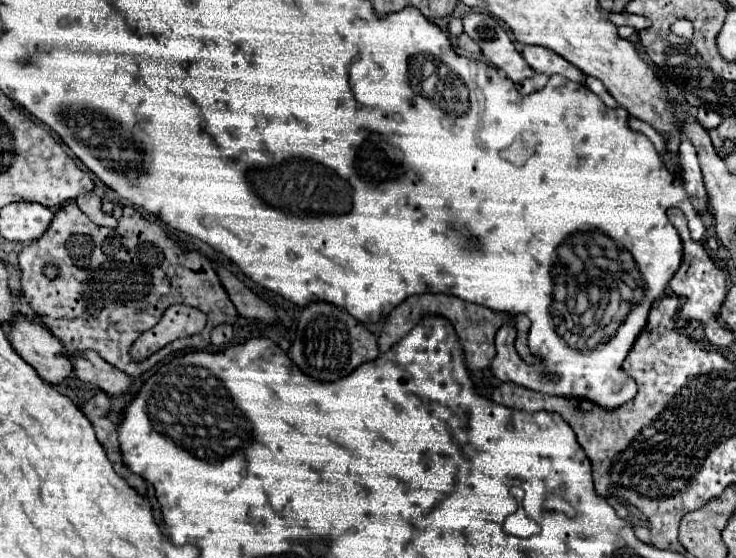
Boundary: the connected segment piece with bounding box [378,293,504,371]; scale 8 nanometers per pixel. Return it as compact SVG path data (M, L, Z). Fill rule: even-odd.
M426 293L426 295L416 295L416 297L408 297L402 305L398 305L390 317L384 321L384 329L382 329L382 335L378 339L378 345L380 345L380 353L386 353L390 351L414 325L418 325L418 321L426 315L442 315L446 317L450 323L454 323L454 329L456 329L456 335L460 339L460 345L464 349L464 359L466 359L466 367L470 371L476 371L476 369L486 369L494 355L496 355L496 349L494 349L494 335L496 331L500 329L500 325L504 323L504 315L500 313L494 313L486 307L480 307L480 305L474 305L474 303L466 303L454 295L434 295L434 293Z

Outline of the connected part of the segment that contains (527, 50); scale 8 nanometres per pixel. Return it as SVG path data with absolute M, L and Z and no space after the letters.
M524 47L522 55L536 73L544 73L548 77L562 75L562 77L578 81L578 83L584 83L584 79L586 79L580 69L572 67L572 63L568 63L566 59L560 59L560 55L556 55L554 51L546 49L546 47Z

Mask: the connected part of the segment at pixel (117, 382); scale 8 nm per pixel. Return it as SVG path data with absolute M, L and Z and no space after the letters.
M88 351L84 355L70 357L70 361L72 361L74 373L80 381L92 383L114 397L120 397L122 393L130 391L132 377L118 371L110 363L106 363L96 351Z

